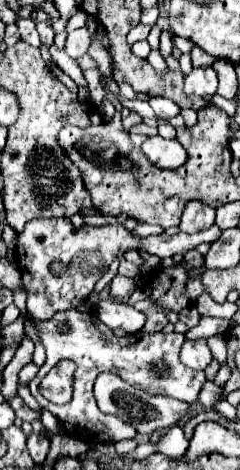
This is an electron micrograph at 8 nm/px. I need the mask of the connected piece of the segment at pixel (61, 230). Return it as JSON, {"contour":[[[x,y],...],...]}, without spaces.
{"contour":[[[58,217],[50,221],[30,221],[24,231],[18,235],[18,263],[22,267],[22,281],[28,291],[28,301],[26,309],[36,321],[46,321],[52,317],[56,311],[66,311],[74,309],[80,303],[88,299],[92,293],[94,283],[108,273],[110,263],[114,257],[124,255],[126,251],[142,251],[156,255],[160,259],[172,257],[176,253],[188,253],[200,243],[214,243],[220,237],[220,229],[212,225],[210,229],[204,229],[202,233],[186,235],[158,235],[158,237],[138,237],[130,231],[126,231],[120,225],[104,225],[104,227],[82,227],[76,231],[70,219]]]}

